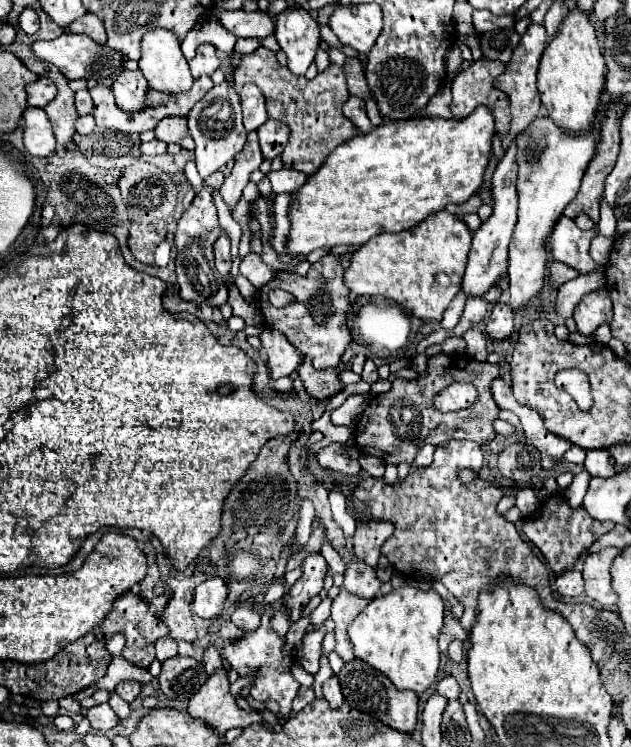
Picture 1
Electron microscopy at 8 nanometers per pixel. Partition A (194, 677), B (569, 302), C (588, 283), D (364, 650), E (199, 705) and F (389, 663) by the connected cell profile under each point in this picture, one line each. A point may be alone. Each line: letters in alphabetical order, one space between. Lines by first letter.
A
B C
D F
E

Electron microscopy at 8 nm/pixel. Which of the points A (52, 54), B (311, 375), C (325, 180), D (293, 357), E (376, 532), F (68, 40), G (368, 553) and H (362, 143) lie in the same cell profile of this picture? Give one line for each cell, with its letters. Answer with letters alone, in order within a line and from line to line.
A F
B
C H
D
E G

